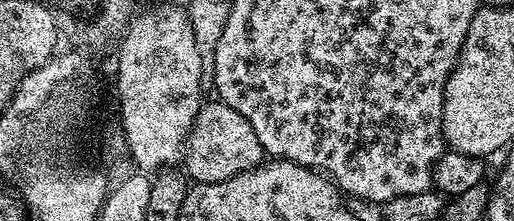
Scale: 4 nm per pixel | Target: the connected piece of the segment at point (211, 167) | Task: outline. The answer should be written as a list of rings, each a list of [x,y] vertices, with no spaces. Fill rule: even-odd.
[[[220,101],[202,102],[195,116],[193,127],[186,136],[183,146],[183,171],[193,183],[218,183],[227,181],[252,167],[258,167],[267,153],[255,137],[255,129],[251,129],[251,121],[243,117],[231,105]]]

